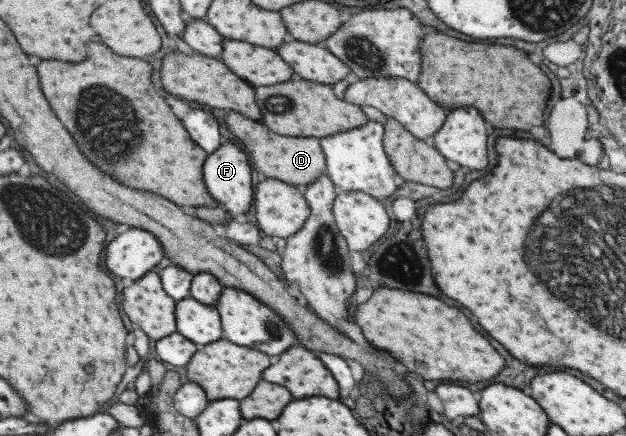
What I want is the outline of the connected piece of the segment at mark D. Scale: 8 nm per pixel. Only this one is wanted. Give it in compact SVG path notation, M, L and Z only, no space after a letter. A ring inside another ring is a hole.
M227 111L224 119L226 125L228 125L228 131L232 133L238 141L237 143L244 149L244 153L250 157L251 168L267 178L270 177L302 188L309 183L313 183L317 177L325 173L325 157L319 146L319 138L278 135L266 129L264 124L234 111Z

